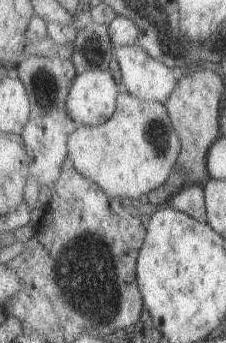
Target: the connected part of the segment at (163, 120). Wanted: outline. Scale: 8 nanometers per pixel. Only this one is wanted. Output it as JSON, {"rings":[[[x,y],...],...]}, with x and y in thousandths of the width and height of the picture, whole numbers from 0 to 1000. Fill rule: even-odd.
{"rings":[[[549,262],[527,283],[527,315],[518,335],[487,353],[473,353],[465,362],[438,367],[363,364],[345,373],[341,385],[323,388],[310,408],[310,434],[310,461],[332,469],[332,484],[345,490],[345,499],[358,499],[367,507],[381,507],[389,516],[416,522],[416,528],[429,528],[496,574],[566,571],[571,577],[588,577],[611,586],[611,580],[619,580],[619,574],[637,574],[637,569],[655,569],[655,574],[664,574],[664,563],[681,554],[708,551],[757,525],[774,496],[796,487],[792,469],[801,452],[810,449],[810,405],[801,402],[792,382],[779,376],[774,353],[765,350],[748,312],[730,300],[637,294],[633,289],[602,283],[593,274]]]}

